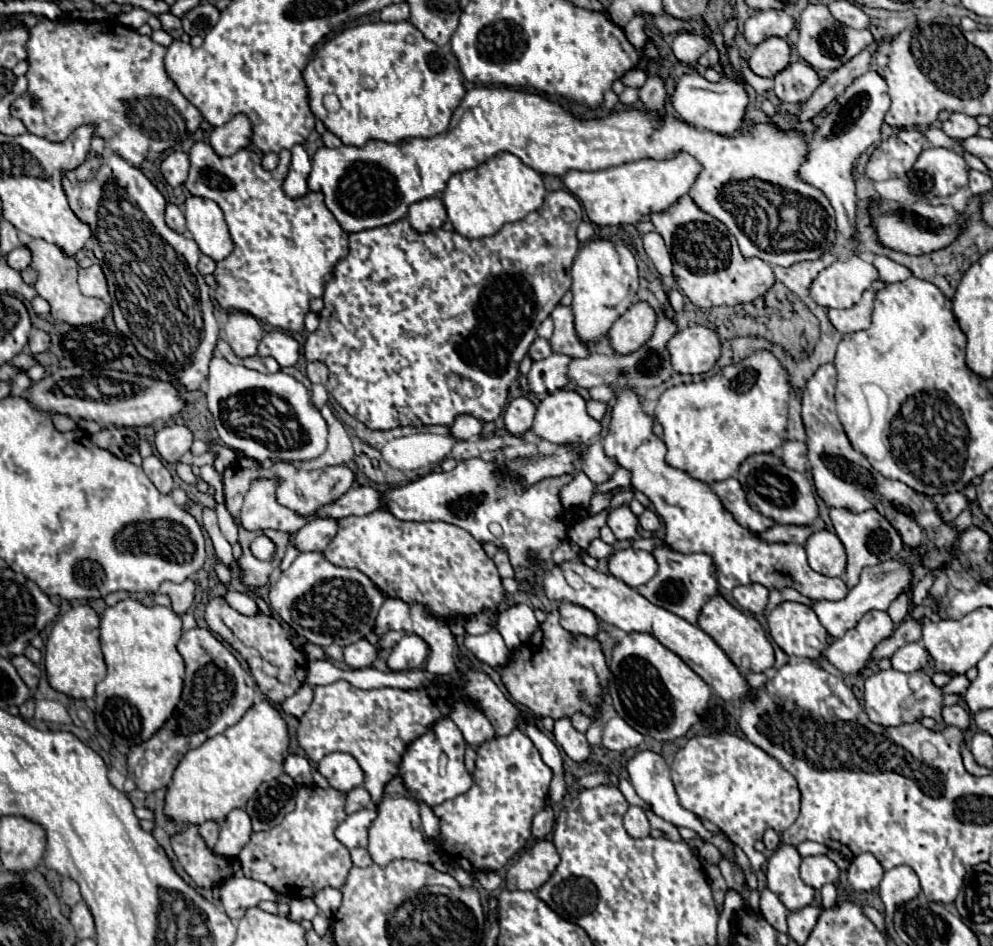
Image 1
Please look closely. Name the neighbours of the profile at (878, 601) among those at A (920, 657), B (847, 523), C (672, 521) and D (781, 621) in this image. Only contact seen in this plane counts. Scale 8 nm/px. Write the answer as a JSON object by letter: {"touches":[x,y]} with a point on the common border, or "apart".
{"A":"apart","B":{"touches":[870,565]},"C":{"touches":[832,600]},"D":{"touches":[820,622]}}

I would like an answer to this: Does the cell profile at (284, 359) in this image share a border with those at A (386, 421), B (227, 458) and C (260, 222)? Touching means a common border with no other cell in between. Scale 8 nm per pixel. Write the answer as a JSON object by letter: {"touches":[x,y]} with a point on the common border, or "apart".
{"A":{"touches":[300,351]},"B":"apart","C":{"touches":[284,330]}}

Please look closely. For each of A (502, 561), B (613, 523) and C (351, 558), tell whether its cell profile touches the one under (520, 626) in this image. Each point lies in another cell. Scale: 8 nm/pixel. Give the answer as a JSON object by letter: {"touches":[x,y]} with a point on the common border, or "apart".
{"A":"apart","B":"apart","C":{"touches":[497,616]}}

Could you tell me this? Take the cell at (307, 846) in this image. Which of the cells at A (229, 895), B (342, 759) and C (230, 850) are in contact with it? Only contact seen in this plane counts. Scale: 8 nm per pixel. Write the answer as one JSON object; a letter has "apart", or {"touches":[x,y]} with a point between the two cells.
{"A":{"touches":[259,880]},"B":{"touches":[338,789]},"C":{"touches":[245,844]}}

